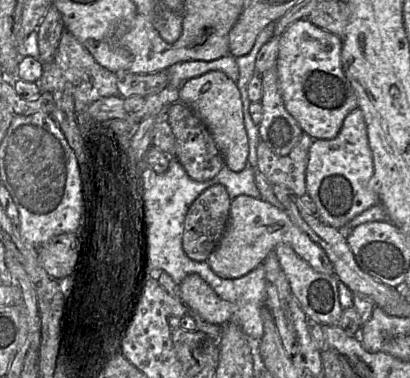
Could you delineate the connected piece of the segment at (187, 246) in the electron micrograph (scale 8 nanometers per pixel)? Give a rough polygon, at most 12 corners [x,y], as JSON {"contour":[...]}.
{"contour":[[215,184],[191,204],[182,247],[205,262],[227,225],[232,200]]}

